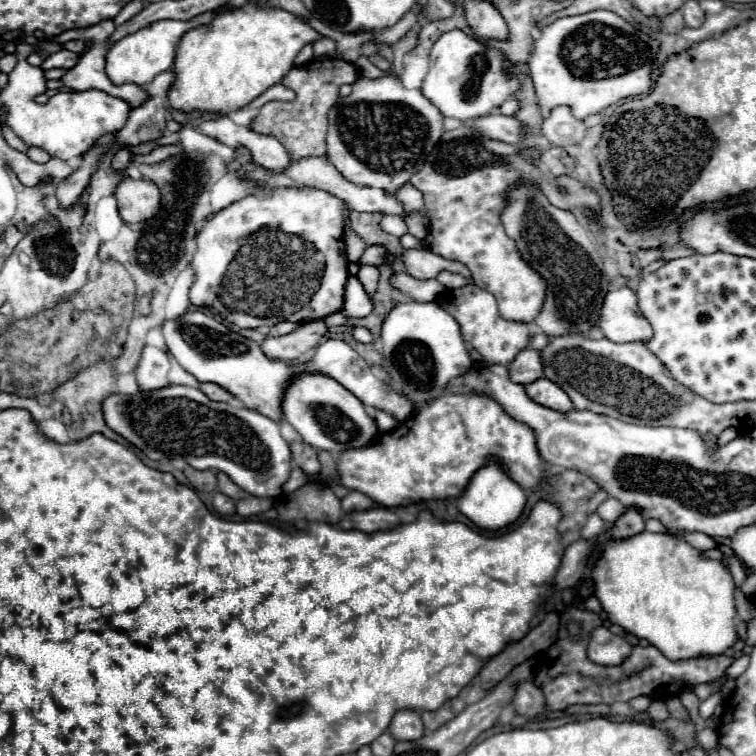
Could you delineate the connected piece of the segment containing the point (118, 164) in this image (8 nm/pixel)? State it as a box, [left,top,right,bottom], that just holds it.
[113,147,131,169]

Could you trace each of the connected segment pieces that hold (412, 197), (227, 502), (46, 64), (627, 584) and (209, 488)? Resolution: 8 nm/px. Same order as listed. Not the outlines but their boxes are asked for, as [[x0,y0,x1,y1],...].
[[395,183,423,213],[213,493,235,515],[43,49,79,71],[589,531,737,659],[183,467,217,493]]

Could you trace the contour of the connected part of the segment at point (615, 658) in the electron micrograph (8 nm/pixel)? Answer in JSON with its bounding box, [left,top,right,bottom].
[587,627,631,665]

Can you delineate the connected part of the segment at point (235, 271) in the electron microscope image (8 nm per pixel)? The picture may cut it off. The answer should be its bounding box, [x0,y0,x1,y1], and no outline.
[189,187,349,329]

